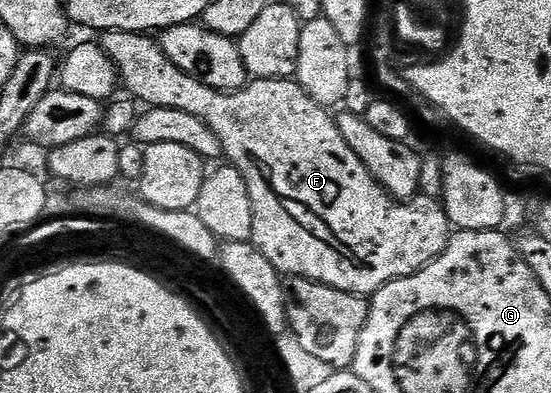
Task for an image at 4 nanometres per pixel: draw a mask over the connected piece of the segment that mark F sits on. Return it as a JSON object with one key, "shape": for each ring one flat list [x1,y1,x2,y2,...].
{"shape":[[106,30,100,35,99,44,113,61,113,67,117,70,120,85,124,89,126,86,130,90,126,91,138,103,144,104,146,102,144,105,149,108,158,106,159,108,179,108,179,112,191,112,191,116,199,116,199,120,203,120,203,124,207,124,207,128,211,128,211,132,215,132,215,136,219,136,224,161,228,165,234,166,243,176,243,180,247,180,247,192,251,192,251,228,253,229,251,242,274,265,280,275,303,276,309,278,312,282,327,284,331,288,339,288,343,292,372,296,386,286,388,282,394,282,397,278,406,278,416,270,423,269,428,262,434,262,445,251,445,245,449,243,451,237,451,227,449,217,445,214,444,205,438,199,424,196,408,200,392,198,373,179,371,172,367,172,367,168,363,168,363,160,359,160,359,156,355,156,355,152,351,152,351,148,347,148,347,140,343,140,343,136,339,136,339,128,334,115,326,107,319,105,311,96,307,96,305,89,295,80,288,78,259,78,250,81,242,90,226,92,211,88,207,84,195,80,195,76,175,68,175,64,171,64,171,60,167,60,167,56,161,51,160,41,148,33,136,34,135,32,123,32,122,30]]}

